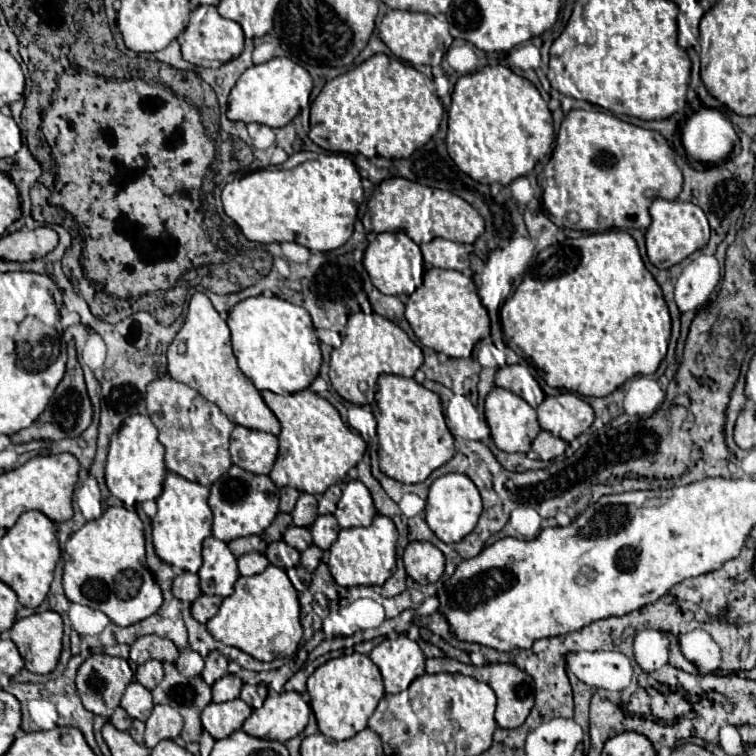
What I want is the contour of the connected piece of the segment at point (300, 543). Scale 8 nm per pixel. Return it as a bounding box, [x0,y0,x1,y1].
[283,526,311,552]

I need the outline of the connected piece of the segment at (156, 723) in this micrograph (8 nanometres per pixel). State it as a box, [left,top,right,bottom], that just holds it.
[145,706,183,748]

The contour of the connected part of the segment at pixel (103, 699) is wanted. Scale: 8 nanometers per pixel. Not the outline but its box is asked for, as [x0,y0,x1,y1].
[75,654,133,720]

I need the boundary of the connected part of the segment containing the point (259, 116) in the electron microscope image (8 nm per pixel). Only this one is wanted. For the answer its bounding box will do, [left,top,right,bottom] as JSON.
[229,58,313,128]

